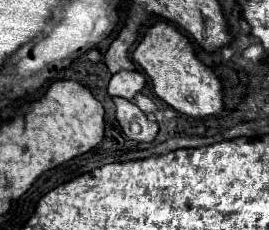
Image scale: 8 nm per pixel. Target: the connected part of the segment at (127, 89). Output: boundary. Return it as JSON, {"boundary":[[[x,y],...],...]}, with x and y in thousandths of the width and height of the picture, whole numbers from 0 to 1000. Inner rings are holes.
{"boundary":[[[450,304],[450,313],[420,322],[405,348],[405,374],[398,374],[413,417],[450,417],[472,435],[487,435],[532,383],[539,383],[539,330],[509,304]]]}

